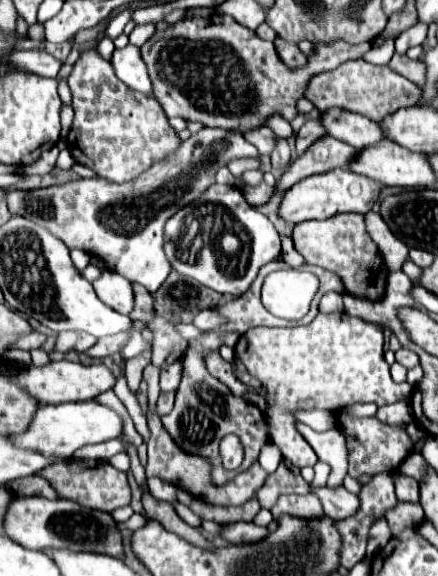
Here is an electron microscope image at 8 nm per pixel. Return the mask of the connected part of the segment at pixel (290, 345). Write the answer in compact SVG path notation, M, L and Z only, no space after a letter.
M318 313L316 319L306 327L292 329L272 329L272 327L254 327L246 331L236 343L236 355L246 365L246 369L260 379L268 389L268 403L272 409L266 413L270 425L270 439L282 451L282 457L294 467L314 465L318 461L312 447L296 431L296 419L292 411L296 409L330 409L348 407L354 403L376 403L387 405L411 396L412 387L408 383L394 383L390 377L390 365L384 361L384 327L368 323L364 319L352 317L348 313Z

